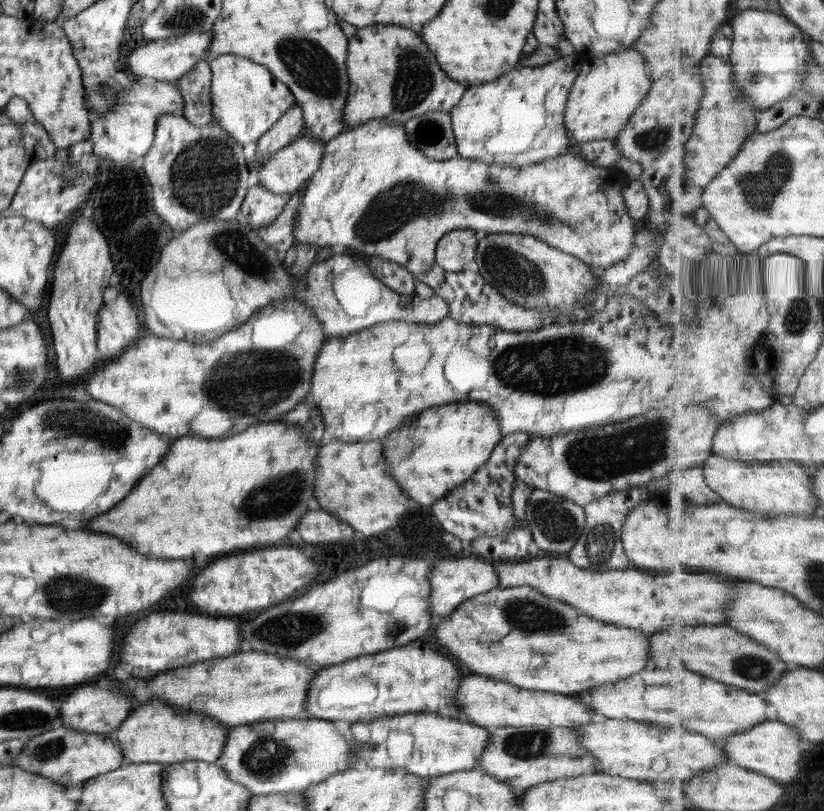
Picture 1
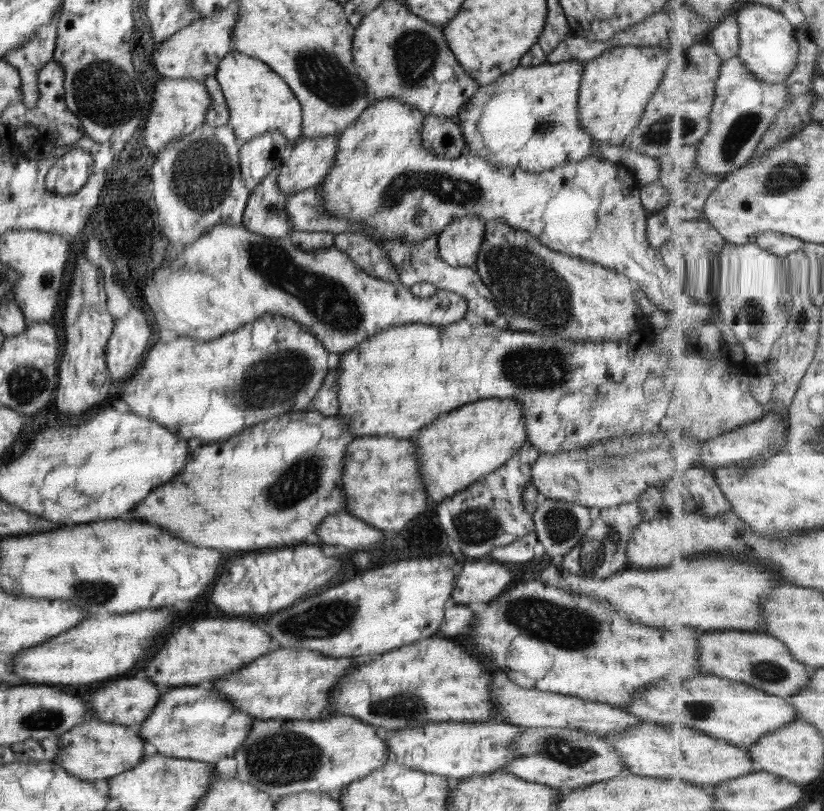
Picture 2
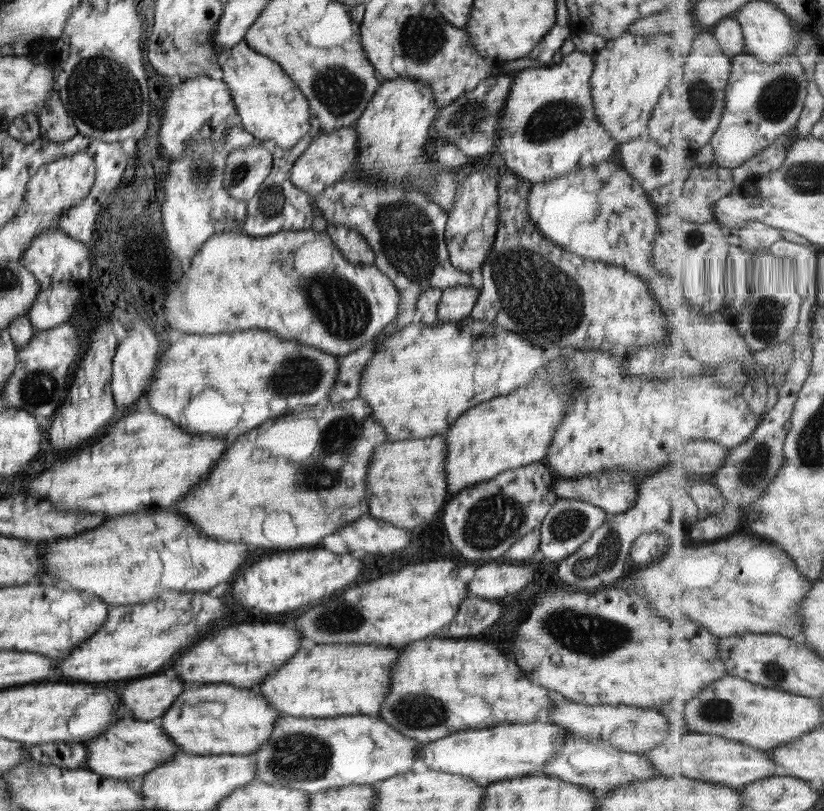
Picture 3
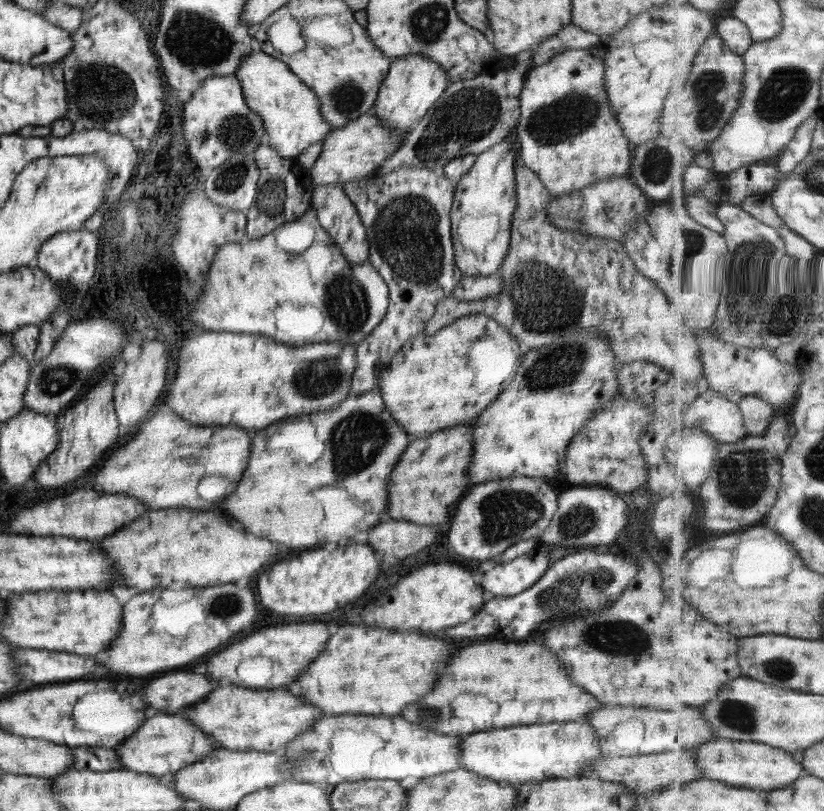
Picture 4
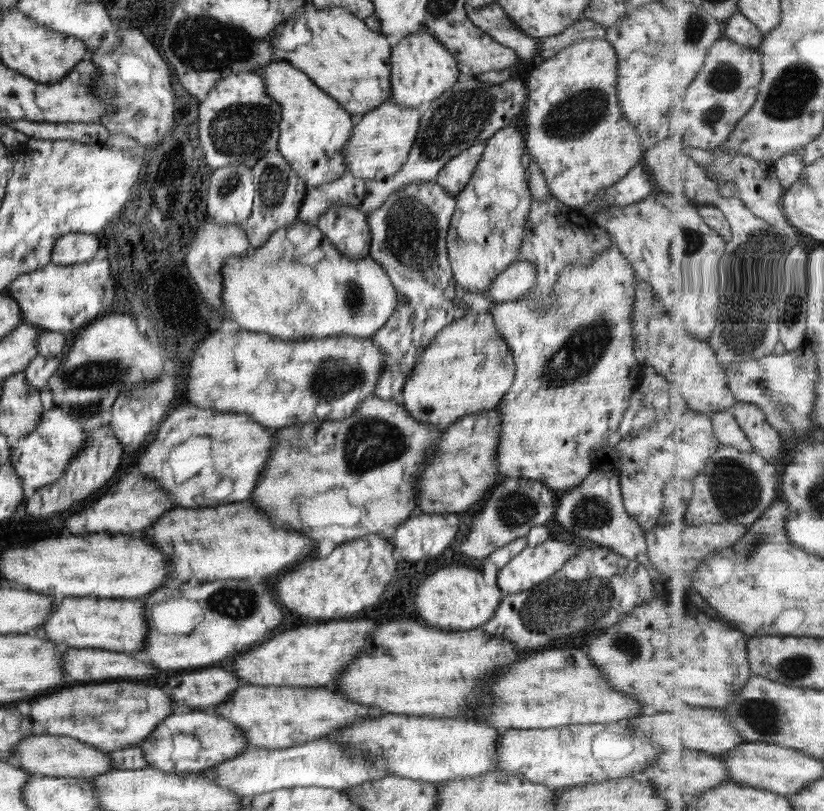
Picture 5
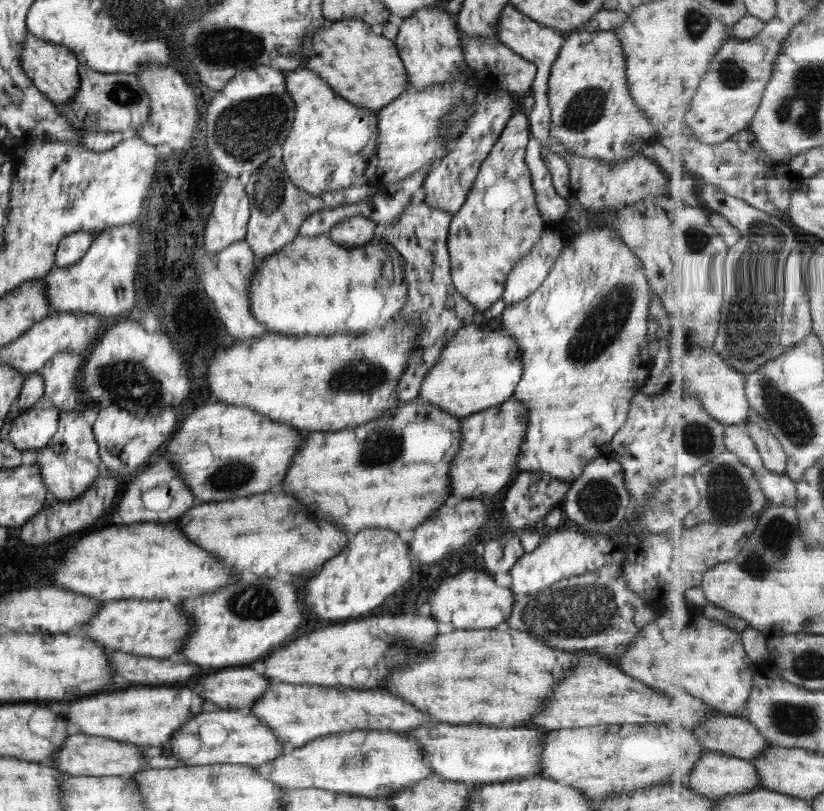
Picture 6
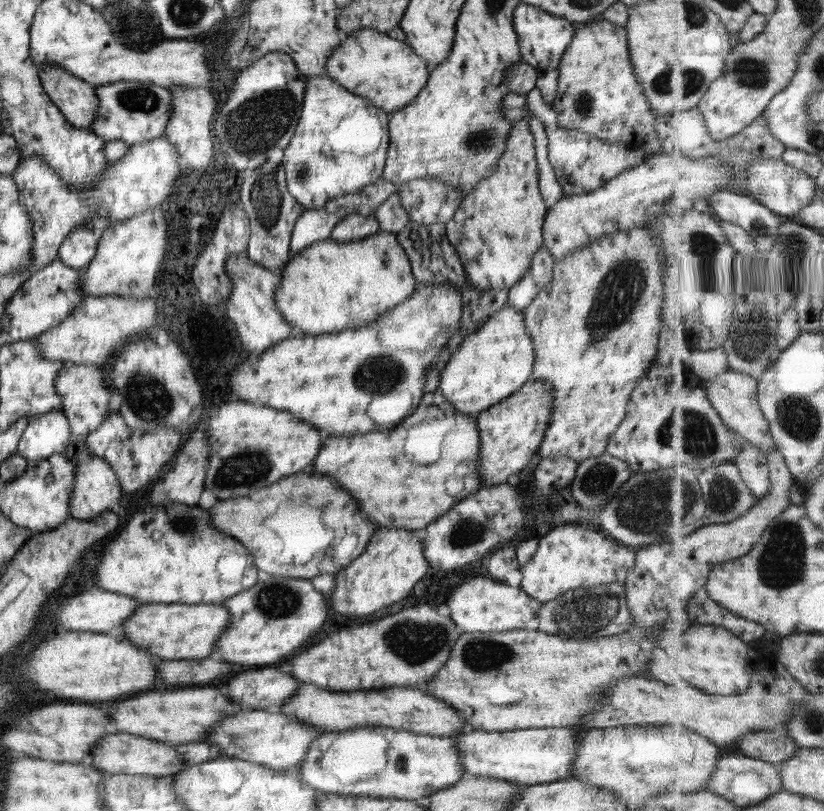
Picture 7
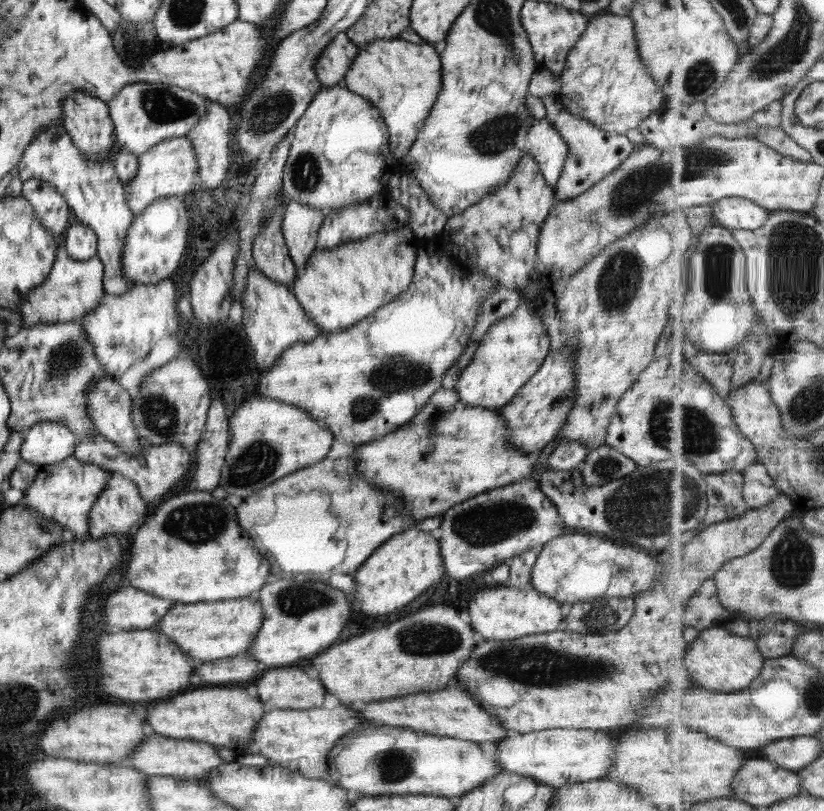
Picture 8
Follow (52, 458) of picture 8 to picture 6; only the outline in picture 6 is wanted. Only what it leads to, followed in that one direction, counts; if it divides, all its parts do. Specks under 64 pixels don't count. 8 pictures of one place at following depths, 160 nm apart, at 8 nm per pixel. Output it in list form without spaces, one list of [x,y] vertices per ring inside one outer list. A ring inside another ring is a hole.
[[[38,402],[19,413],[11,422],[7,430],[7,438],[17,450],[41,450],[49,443],[57,430],[59,411],[52,404],[39,405]]]

